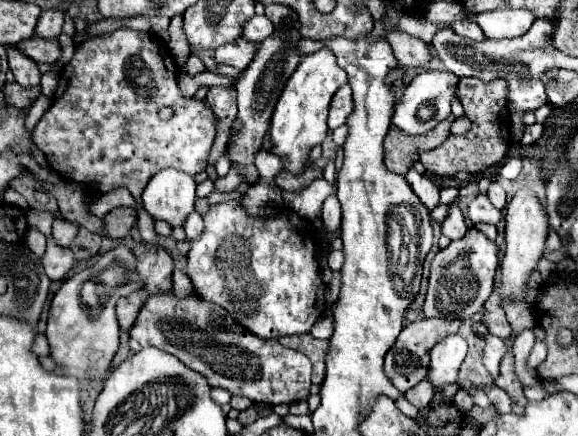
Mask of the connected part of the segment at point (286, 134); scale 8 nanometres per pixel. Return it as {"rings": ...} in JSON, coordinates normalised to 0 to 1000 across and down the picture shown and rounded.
{"rings":[[[552,115],[545,124],[528,128],[514,161],[507,165],[507,174],[500,179],[500,188],[493,193],[465,294],[469,326],[465,349],[490,367],[493,394],[521,399],[535,367],[535,349],[562,321],[569,303],[566,294],[569,234],[593,193],[600,193],[600,170],[580,147],[580,124],[573,115]]]}

